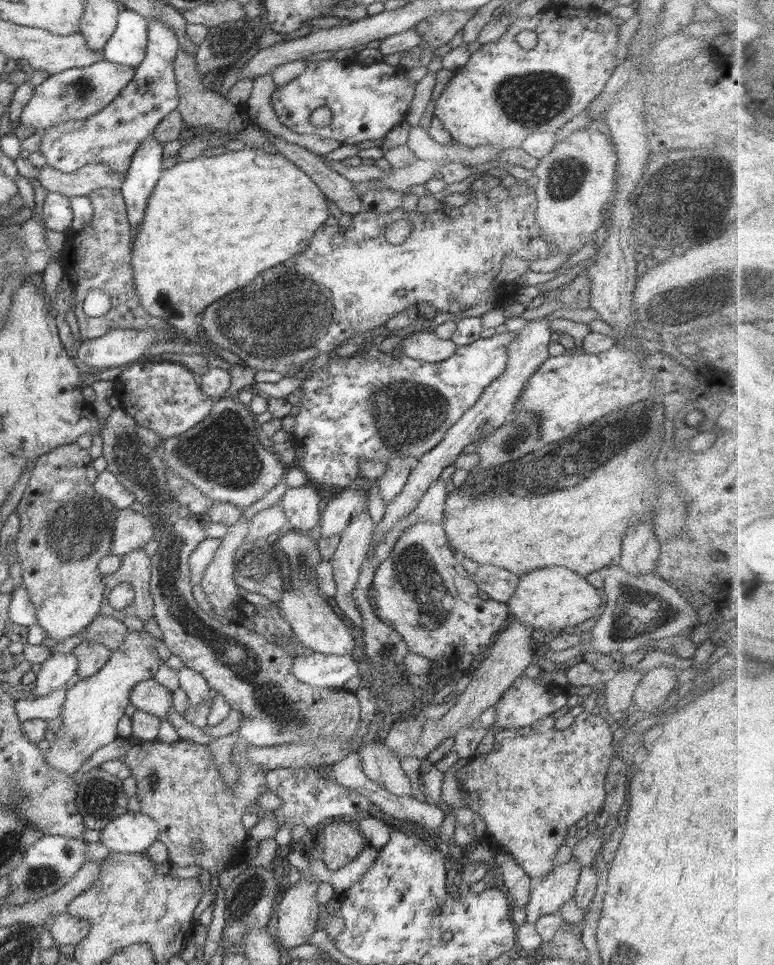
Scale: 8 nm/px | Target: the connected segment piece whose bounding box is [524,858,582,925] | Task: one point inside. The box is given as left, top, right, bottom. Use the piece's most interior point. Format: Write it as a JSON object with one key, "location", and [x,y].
{"location":[549,893]}

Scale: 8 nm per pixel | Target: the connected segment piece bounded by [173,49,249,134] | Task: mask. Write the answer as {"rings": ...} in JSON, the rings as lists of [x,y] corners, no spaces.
{"rings":[[[179,49],[174,61],[174,72],[176,84],[178,85],[178,96],[180,97],[177,107],[178,113],[182,115],[184,122],[194,128],[200,128],[203,132],[214,132],[216,130],[228,134],[236,134],[244,130],[249,115],[241,105],[231,104],[226,96],[220,95],[213,89],[197,71],[198,65],[195,56],[186,49]]]}

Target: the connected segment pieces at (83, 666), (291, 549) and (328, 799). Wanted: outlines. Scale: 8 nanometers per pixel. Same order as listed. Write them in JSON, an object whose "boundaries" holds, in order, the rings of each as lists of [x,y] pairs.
{"boundaries":[[[[84,640],[71,653],[77,658],[77,674],[84,679],[94,676],[109,661],[113,652],[101,643]]],[[[292,529],[279,537],[276,545],[290,562],[290,590],[286,590],[275,604],[280,608],[282,618],[292,627],[292,634],[298,637],[303,646],[312,648],[313,652],[336,656],[352,655],[356,642],[344,620],[338,617],[330,603],[322,598],[321,590],[316,584],[316,565],[322,560],[318,551],[317,537],[308,531]]],[[[327,765],[321,766],[303,766],[302,768],[277,768],[276,770],[269,770],[267,772],[268,791],[273,792],[280,800],[282,800],[282,806],[278,810],[274,810],[276,815],[276,821],[281,825],[283,822],[288,822],[294,826],[304,825],[308,830],[316,831],[318,824],[327,818],[335,818],[340,816],[351,816],[354,818],[361,817],[361,814],[366,815],[366,811],[369,808],[370,800],[367,797],[358,795],[356,791],[352,791],[348,788],[338,785],[338,782],[328,779],[328,777],[320,777],[317,770],[320,767],[327,767]]]]}

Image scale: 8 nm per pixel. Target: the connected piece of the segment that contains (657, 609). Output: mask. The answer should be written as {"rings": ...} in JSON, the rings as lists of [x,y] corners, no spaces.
{"rings":[[[617,563],[604,568],[601,572],[604,580],[601,591],[606,593],[608,610],[615,618],[610,622],[610,618],[600,617],[590,631],[592,633],[590,648],[585,646],[580,658],[587,650],[606,655],[614,654],[617,657],[624,656],[636,652],[653,640],[676,636],[680,630],[686,630],[698,622],[697,608],[682,597],[680,590],[656,574],[633,575]]]}

